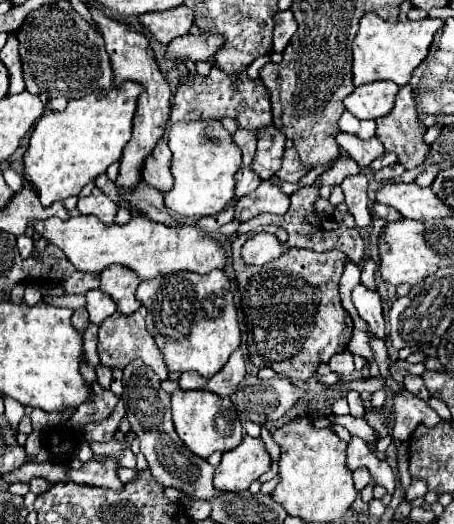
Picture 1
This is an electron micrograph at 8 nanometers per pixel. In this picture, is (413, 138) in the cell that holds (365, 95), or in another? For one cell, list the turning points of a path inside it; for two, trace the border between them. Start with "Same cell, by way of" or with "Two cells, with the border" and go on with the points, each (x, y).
Two cells, with the border (376, 120), (393, 111), (400, 88)

